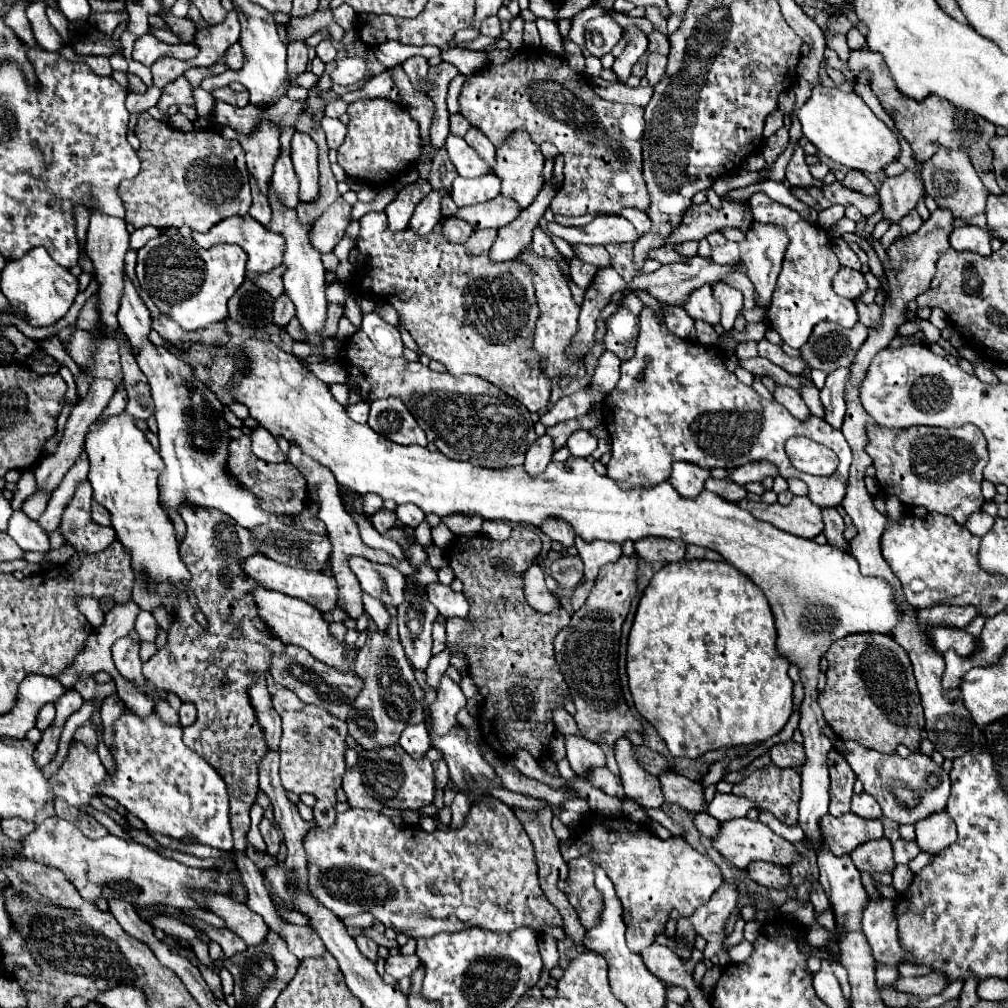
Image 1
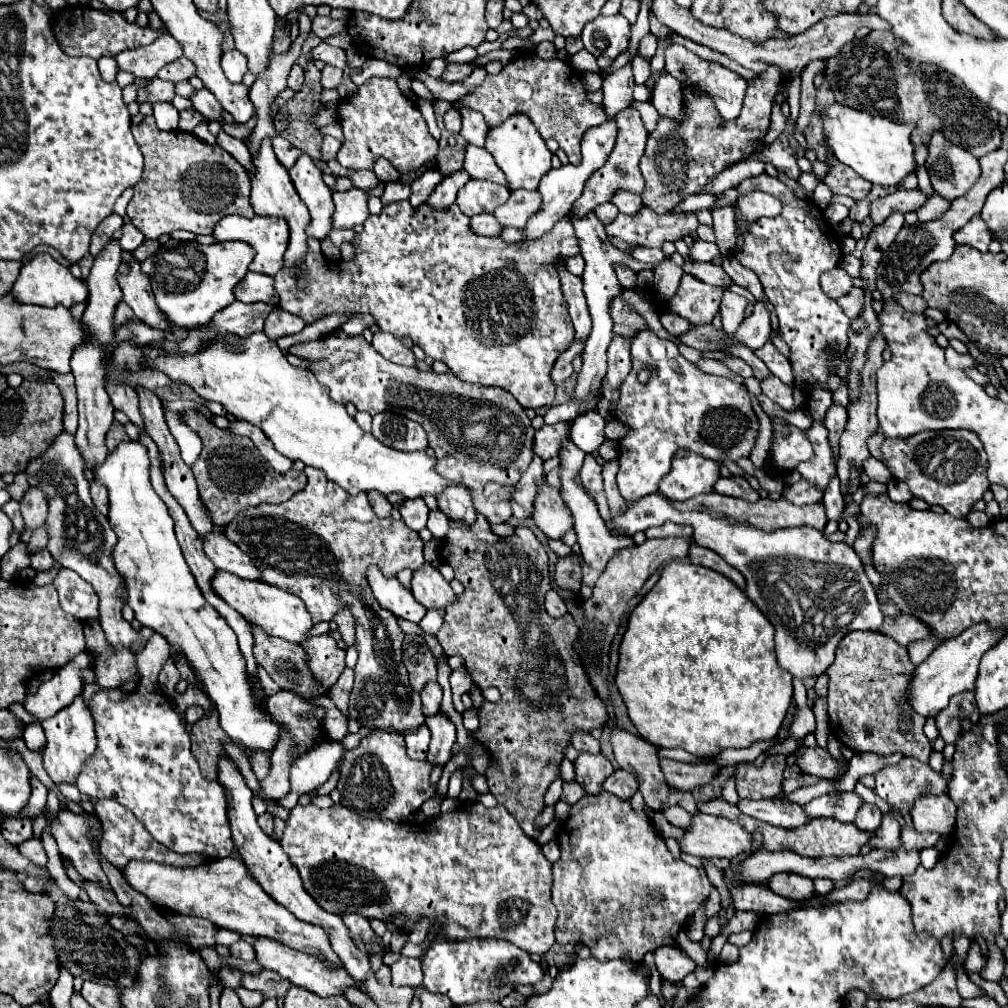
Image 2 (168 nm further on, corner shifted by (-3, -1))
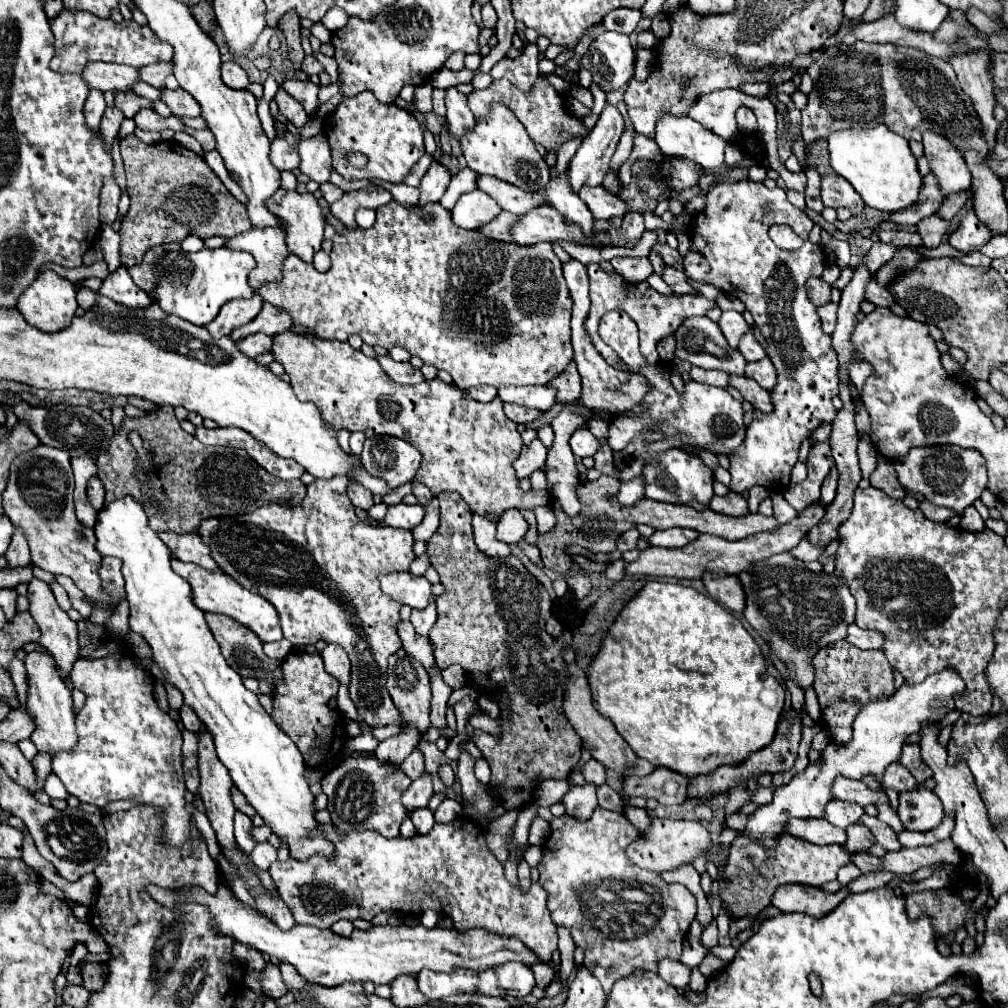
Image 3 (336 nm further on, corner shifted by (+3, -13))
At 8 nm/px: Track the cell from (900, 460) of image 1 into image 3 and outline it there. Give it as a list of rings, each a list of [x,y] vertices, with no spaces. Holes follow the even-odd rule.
[[[960,446],[912,448],[908,456],[896,462],[896,472],[902,486],[908,488],[910,492],[920,492],[926,496],[926,500],[938,506],[954,508],[958,512],[962,512],[976,498],[980,498],[988,482],[984,456],[972,448],[960,448]]]

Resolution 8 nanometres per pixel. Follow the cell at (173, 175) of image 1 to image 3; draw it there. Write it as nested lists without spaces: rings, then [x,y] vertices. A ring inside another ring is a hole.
[[[134,134],[120,142],[120,152],[126,168],[126,190],[130,196],[128,214],[120,224],[120,262],[130,268],[142,262],[148,248],[182,242],[194,234],[202,240],[210,236],[232,238],[248,232],[254,226],[242,206],[220,182],[220,178],[208,168],[204,158],[184,148],[176,140],[162,140],[156,144],[144,144]]]

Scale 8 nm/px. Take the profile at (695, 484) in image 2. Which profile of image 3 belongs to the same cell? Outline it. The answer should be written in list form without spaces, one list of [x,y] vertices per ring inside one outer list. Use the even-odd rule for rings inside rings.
[[[670,448],[658,454],[658,464],[654,468],[646,468],[646,492],[644,496],[650,500],[670,504],[686,504],[696,510],[706,510],[714,492],[712,492],[712,470],[702,462],[700,456],[688,454],[680,448]]]

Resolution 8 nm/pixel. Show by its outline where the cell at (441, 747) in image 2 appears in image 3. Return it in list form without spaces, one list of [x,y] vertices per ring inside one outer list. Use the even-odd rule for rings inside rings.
[[[424,774],[422,778],[414,780],[410,784],[410,788],[402,794],[402,804],[408,812],[414,812],[418,808],[426,808],[430,798],[432,798],[434,790],[432,790],[432,782],[430,782],[430,776]]]

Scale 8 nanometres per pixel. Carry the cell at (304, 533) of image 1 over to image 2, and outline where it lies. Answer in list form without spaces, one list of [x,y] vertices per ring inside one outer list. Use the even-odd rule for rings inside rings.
[[[306,468],[308,484],[302,492],[296,492],[284,504],[260,504],[256,508],[248,508],[240,516],[236,516],[228,526],[224,526],[226,538],[230,538],[240,550],[248,552],[256,566],[262,570],[262,580],[288,590],[290,594],[304,600],[308,612],[312,614],[314,624],[326,620],[326,614],[336,614],[338,608],[348,604],[352,614],[356,616],[356,642],[358,642],[358,664],[354,666],[354,690],[350,694],[348,718],[358,720],[362,728],[370,730],[388,730],[394,728],[398,732],[406,732],[424,724],[422,700],[420,694],[410,688],[408,672],[402,664],[402,640],[404,632],[400,630],[396,616],[392,612],[380,608],[372,590],[366,582],[366,568],[376,564],[382,568],[386,576],[396,576],[402,568],[418,570],[424,566],[422,546],[418,532],[410,530],[402,520],[394,518],[378,518],[368,504],[364,494],[350,496],[338,484],[332,484],[318,468]]]

